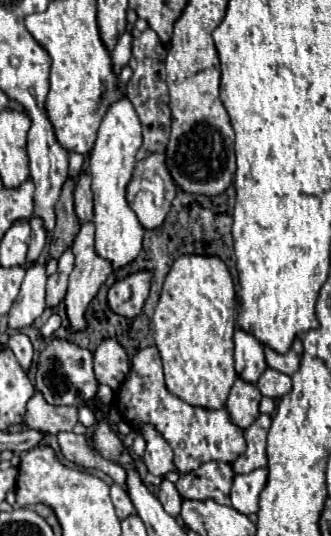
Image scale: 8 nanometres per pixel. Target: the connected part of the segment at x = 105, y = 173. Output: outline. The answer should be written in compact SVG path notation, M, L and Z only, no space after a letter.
M124 95L108 107L102 119L94 149L90 151L90 177L94 193L94 225L96 225L96 251L100 257L110 259L114 269L124 267L142 249L144 227L126 201L126 185L132 177L136 151L142 145L142 125L132 109L132 103Z

